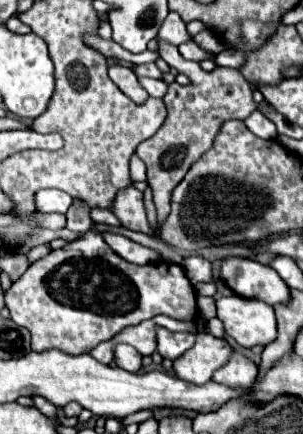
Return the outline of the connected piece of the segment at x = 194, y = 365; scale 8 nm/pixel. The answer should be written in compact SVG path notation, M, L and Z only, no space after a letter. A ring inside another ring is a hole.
M197 334L197 342L183 356L173 362L173 370L177 378L205 384L211 380L213 372L229 362L233 354L233 346L225 338L215 338L211 334Z

